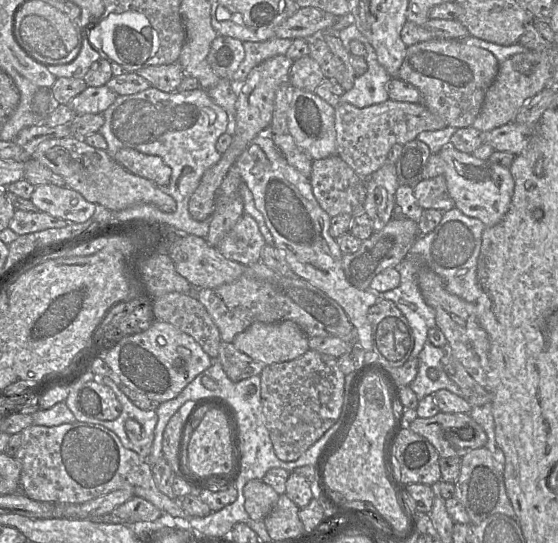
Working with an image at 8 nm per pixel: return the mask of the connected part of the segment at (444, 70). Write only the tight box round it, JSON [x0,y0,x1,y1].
[397,37,499,128]

